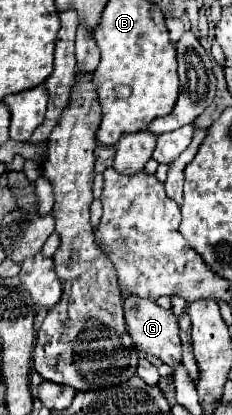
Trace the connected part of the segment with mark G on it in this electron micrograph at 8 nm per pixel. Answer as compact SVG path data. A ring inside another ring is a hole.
M131 295L123 301L123 309L125 309L127 331L137 347L137 351L143 355L153 355L153 357L161 359L163 363L175 367L181 361L181 341L179 341L177 317L173 315L173 311L159 307L151 299L141 299L135 295Z

